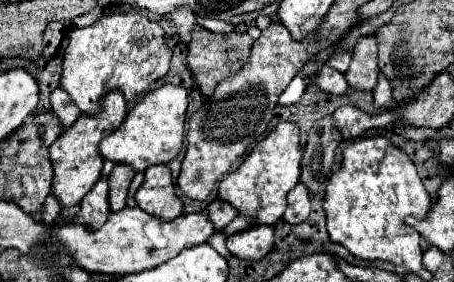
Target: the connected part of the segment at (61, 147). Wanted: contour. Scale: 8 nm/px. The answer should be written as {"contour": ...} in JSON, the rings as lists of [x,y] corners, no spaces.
{"contour":[[[108,91],[108,95],[104,95],[104,103],[100,103],[100,111],[96,115],[80,115],[80,119],[74,125],[66,127],[60,133],[60,137],[52,143],[52,147],[50,147],[50,159],[52,159],[52,167],[54,167],[52,195],[64,207],[78,205],[82,201],[82,197],[100,179],[104,159],[98,151],[98,145],[106,135],[110,135],[112,131],[116,131],[122,125],[126,113],[128,113],[128,109],[126,109],[124,95],[120,95],[120,91]]]}

